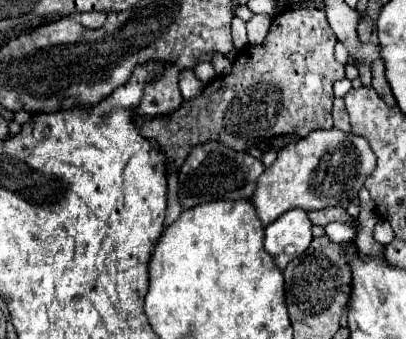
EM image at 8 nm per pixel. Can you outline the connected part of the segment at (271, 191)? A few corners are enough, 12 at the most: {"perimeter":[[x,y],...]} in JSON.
{"perimeter":[[316,129],[286,145],[250,201],[264,227],[346,207],[376,167],[366,139]]}

